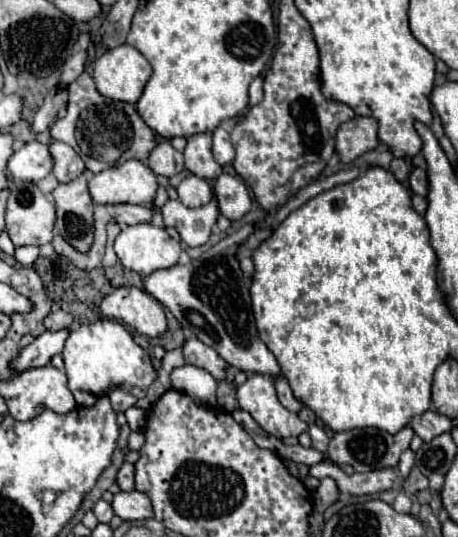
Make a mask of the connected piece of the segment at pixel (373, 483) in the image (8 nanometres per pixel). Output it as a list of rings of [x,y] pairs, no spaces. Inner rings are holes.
[[[329,465],[327,477],[331,477],[339,491],[343,493],[353,493],[353,495],[369,495],[369,493],[379,493],[391,489],[397,471],[395,469],[377,469],[371,473],[345,473],[337,465]]]

